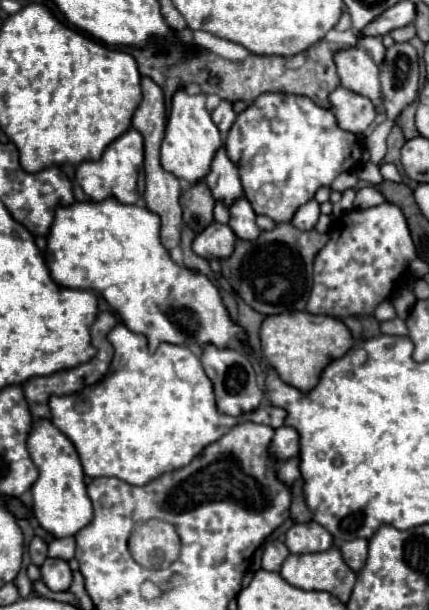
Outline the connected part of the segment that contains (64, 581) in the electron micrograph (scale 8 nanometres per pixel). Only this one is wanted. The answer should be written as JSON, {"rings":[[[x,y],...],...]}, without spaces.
{"rings":[[[46,559],[40,567],[42,581],[48,585],[50,591],[68,591],[72,583],[72,571],[66,561],[62,559]]]}

